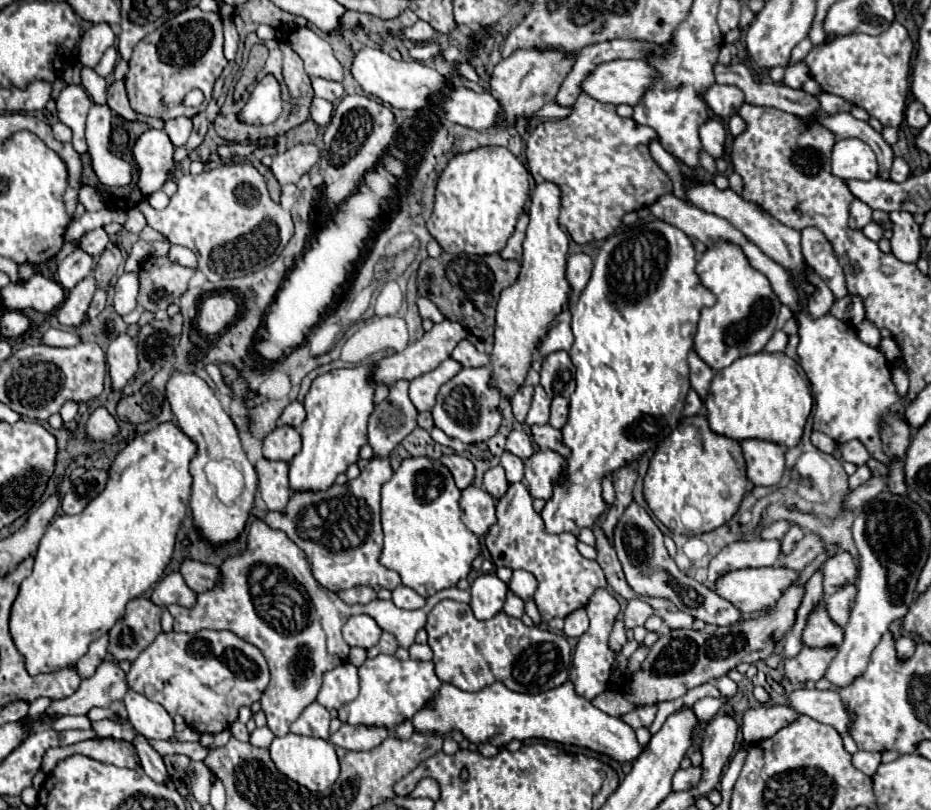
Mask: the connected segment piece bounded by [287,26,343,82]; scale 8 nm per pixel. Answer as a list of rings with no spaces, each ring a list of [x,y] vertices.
[[[295,28],[287,36],[287,44],[301,56],[305,62],[305,72],[309,76],[325,78],[325,80],[343,80],[343,70],[337,58],[333,56],[333,50],[325,38],[321,38],[311,28]]]

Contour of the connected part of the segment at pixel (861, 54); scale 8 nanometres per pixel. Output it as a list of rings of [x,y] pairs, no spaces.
[[[893,22],[889,32],[879,36],[847,34],[827,40],[801,60],[809,66],[811,78],[823,92],[837,94],[855,106],[861,106],[869,116],[877,118],[883,126],[899,128],[905,118],[907,94],[909,94],[909,68],[911,68],[913,40],[899,22]]]

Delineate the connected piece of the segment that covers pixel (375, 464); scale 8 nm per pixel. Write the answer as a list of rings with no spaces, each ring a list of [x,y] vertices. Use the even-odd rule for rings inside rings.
[[[373,456],[355,480],[329,490],[317,492],[293,492],[285,512],[267,512],[265,524],[287,534],[307,556],[315,580],[331,590],[347,590],[355,586],[383,586],[393,590],[401,584],[397,572],[385,568],[379,562],[383,548],[383,532],[379,518],[379,490],[393,474],[389,458]]]

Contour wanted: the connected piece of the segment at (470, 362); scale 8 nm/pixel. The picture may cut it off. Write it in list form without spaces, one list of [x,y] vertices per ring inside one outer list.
[[[461,340],[453,354],[451,354],[455,360],[459,360],[465,368],[473,368],[473,366],[487,366],[489,364],[489,358],[483,354],[483,352],[477,352],[475,346],[469,342],[469,340]]]

